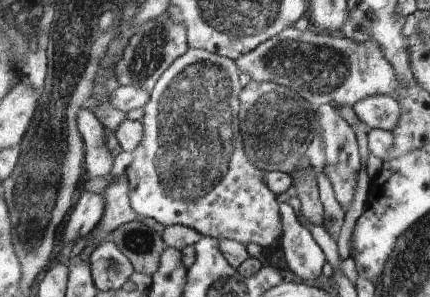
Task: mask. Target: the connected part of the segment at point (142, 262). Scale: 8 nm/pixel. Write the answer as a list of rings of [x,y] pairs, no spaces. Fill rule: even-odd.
[[[135,219],[118,227],[111,240],[129,256],[137,272],[154,276],[160,270],[160,259],[167,248],[162,234],[144,220]]]

